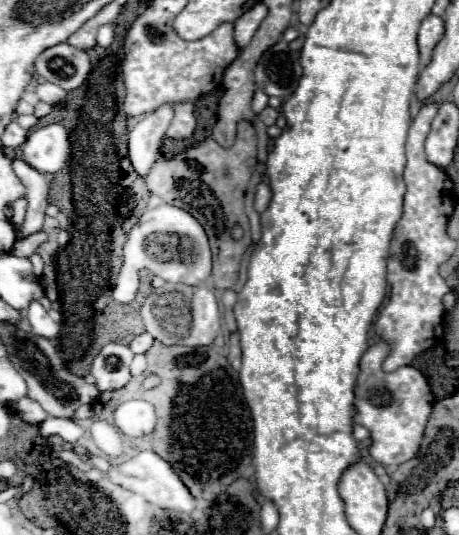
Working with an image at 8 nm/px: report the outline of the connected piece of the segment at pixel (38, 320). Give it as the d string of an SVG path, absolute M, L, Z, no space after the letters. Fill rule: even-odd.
M32 302L30 308L26 310L26 318L32 326L32 332L36 336L42 336L42 338L48 338L48 340L56 340L60 336L60 324L56 324L48 312L42 308L40 302Z

